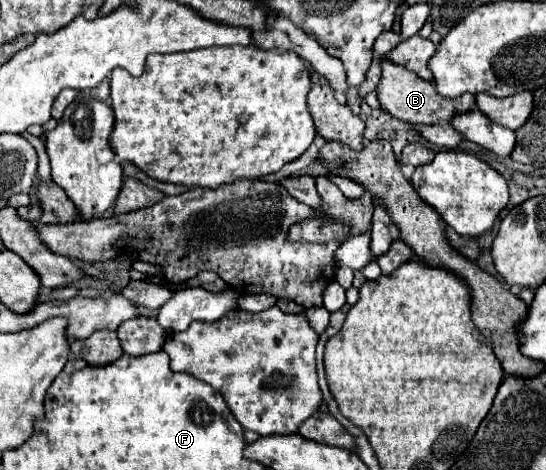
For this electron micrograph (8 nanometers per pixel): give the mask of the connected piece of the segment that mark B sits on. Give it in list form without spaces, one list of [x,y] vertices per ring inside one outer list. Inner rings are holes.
[[[381,58],[381,80],[377,84],[377,98],[381,106],[395,118],[409,122],[409,124],[441,124],[449,122],[455,112],[467,112],[475,108],[475,96],[465,94],[457,100],[449,100],[445,96],[439,96],[431,82],[417,78],[407,68],[401,68],[399,64],[393,64],[389,58]]]

